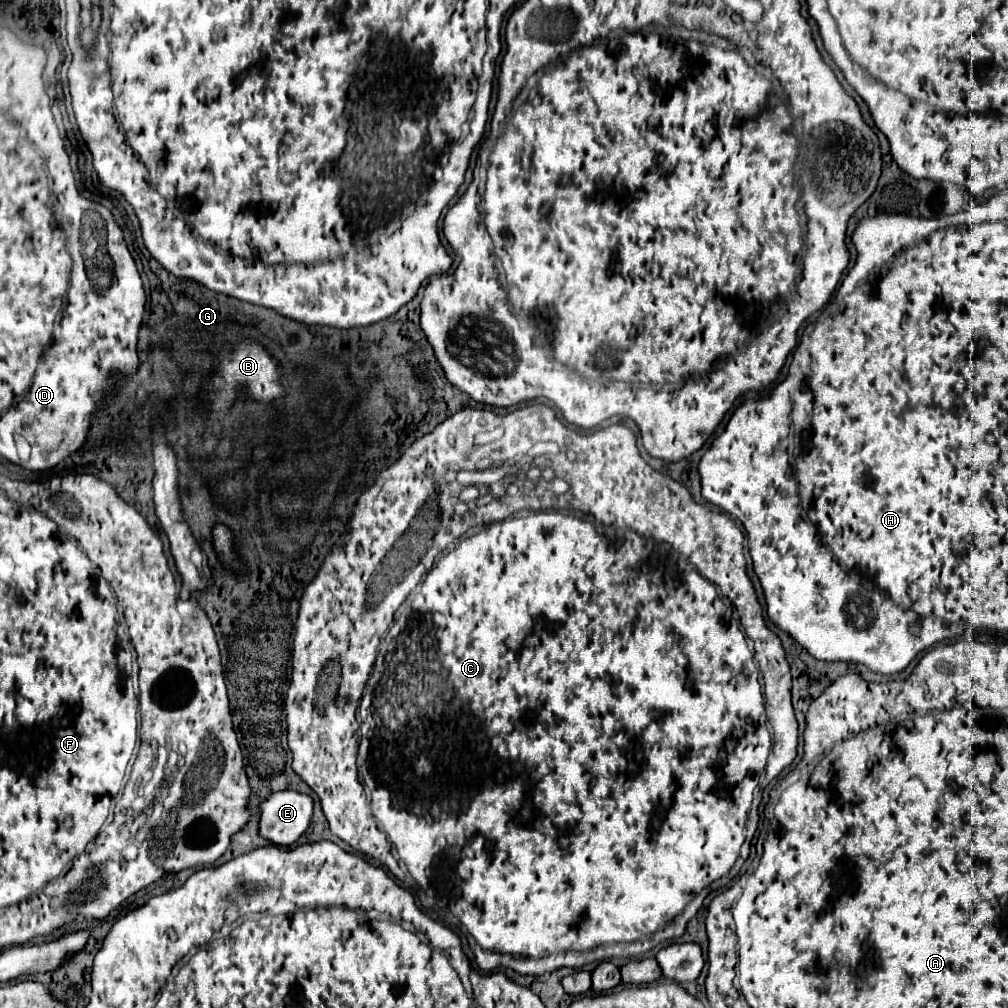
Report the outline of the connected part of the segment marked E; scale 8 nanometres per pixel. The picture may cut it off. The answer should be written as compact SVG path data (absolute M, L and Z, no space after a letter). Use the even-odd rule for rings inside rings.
M294 790L272 792L264 802L260 802L258 830L260 836L278 844L294 844L312 818L312 798Z

